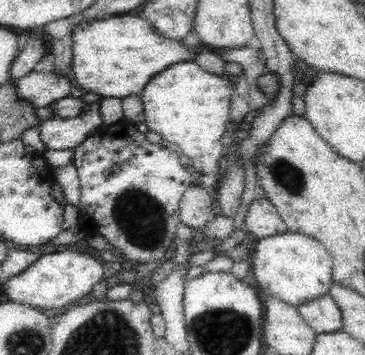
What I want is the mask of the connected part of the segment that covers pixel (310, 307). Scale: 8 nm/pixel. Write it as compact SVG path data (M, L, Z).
M329 293L305 301L296 309L315 334L342 328L341 311Z

